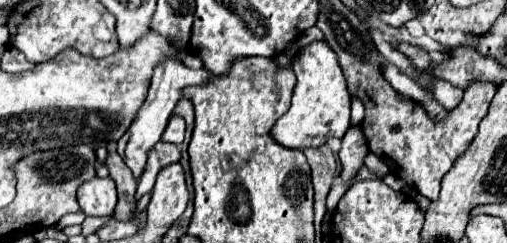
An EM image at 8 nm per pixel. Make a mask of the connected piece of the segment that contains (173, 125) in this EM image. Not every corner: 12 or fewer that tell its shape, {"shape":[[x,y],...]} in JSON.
{"shape":[[173,113],[163,141],[179,145],[185,135],[185,121]]}

